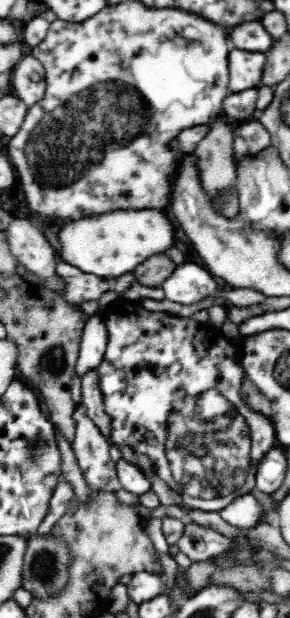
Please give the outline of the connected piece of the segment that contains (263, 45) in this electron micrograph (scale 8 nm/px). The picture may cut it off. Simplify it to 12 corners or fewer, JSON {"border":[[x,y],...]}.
{"border":[[258,21],[236,25],[235,48],[265,53],[273,36]]}

